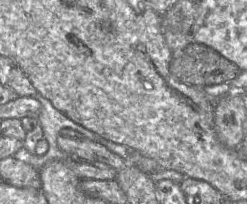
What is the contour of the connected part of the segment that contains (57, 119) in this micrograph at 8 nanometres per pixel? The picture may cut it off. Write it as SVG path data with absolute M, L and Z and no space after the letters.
M37 93L35 98L41 104L41 110L38 115L38 125L33 130L26 133L23 144L28 152L36 154L37 143L42 138L47 140L48 151L46 154L38 157L38 171L40 171L42 166L49 162L68 159L65 153L61 151L57 145L57 135L61 129L73 129L94 142L99 142L99 140L102 138L98 134L69 119L67 116L57 110L53 104L41 94Z

